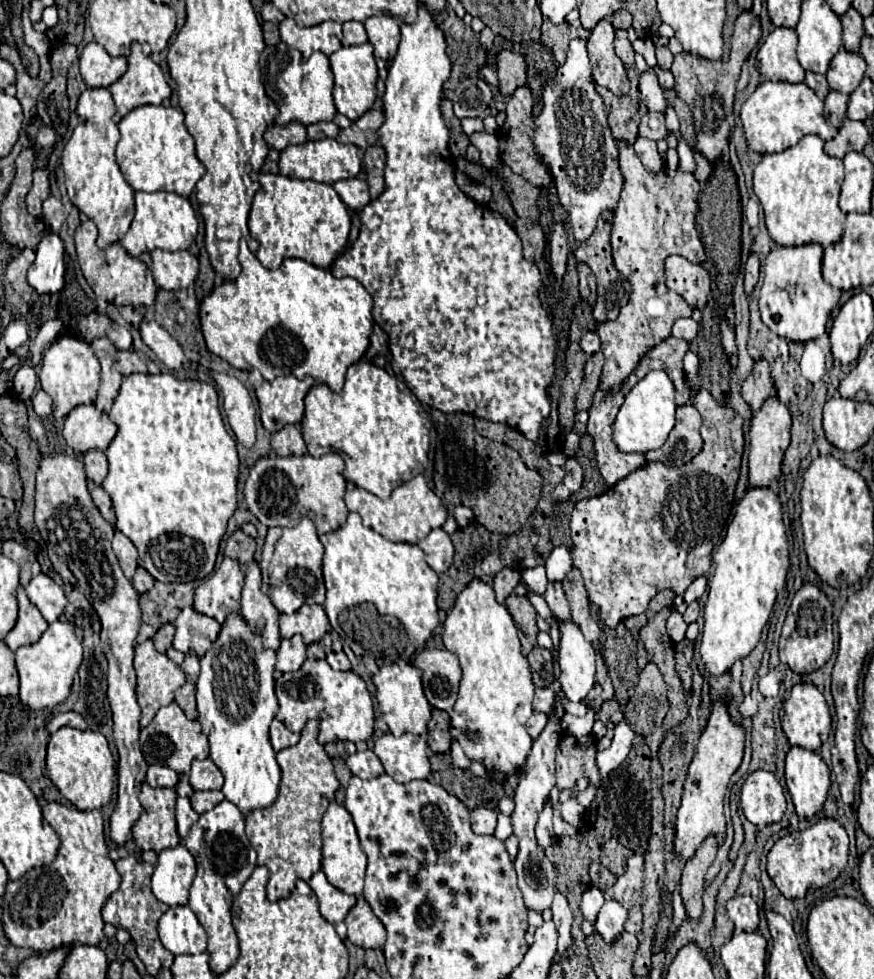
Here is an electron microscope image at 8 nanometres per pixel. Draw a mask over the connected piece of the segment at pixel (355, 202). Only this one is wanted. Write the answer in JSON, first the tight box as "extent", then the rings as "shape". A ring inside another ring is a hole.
{"extent":[333,178,371,210],"shape":[[[359,178],[339,180],[339,182],[333,184],[333,188],[351,210],[363,210],[371,202],[371,196],[369,196],[369,190],[367,190],[367,182],[359,180]]]}

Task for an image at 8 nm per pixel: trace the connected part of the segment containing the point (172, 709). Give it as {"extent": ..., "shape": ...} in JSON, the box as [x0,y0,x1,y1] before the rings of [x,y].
{"extent":[139,702,209,774],"shape":[[[171,702],[169,706],[157,712],[153,722],[141,730],[139,742],[141,742],[141,750],[143,750],[147,764],[169,766],[179,774],[187,774],[195,758],[203,760],[209,756],[209,740],[203,734],[199,720],[189,720],[183,714],[183,710],[177,706],[177,702]]]}

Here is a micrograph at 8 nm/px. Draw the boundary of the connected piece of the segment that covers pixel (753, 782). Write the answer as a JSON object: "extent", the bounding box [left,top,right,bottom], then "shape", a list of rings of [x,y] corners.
{"extent":[741,770,785,826],"shape":[[[755,770],[741,790],[741,810],[755,826],[779,822],[785,814],[785,794],[773,772]]]}

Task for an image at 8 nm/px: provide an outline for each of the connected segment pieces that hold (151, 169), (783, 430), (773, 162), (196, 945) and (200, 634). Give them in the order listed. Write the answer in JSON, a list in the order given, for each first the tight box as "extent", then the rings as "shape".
[{"extent":[117,106,205,196],"shape":[[[139,106],[119,122],[121,140],[117,144],[117,164],[133,190],[143,192],[177,192],[189,196],[205,174],[203,164],[195,156],[193,136],[185,128],[185,116],[179,108]]]},{"extent":[749,398,791,488],"shape":[[[769,398],[751,420],[751,446],[749,446],[749,486],[751,488],[773,488],[773,482],[781,476],[783,454],[791,440],[791,414],[785,404]]]},{"extent":[753,134,845,246],"shape":[[[817,134],[803,136],[795,146],[777,152],[777,154],[765,154],[761,162],[755,166],[753,174],[753,190],[763,206],[765,212],[765,224],[771,234],[771,238],[781,246],[801,246],[817,242],[821,246],[829,246],[837,242],[843,234],[845,214],[839,210],[839,188],[843,182],[843,162],[839,158],[833,158],[825,154],[823,140]]]},{"extent":[159,906,207,954],"shape":[[[173,906],[159,920],[159,938],[163,946],[179,954],[201,954],[207,950],[207,934],[189,906]]]},{"extent":[173,606,221,656],"shape":[[[187,606],[183,608],[183,612],[179,612],[175,620],[173,648],[181,652],[195,650],[197,656],[203,656],[209,650],[209,646],[215,642],[219,630],[221,624],[215,618],[199,614],[191,606]]]}]

